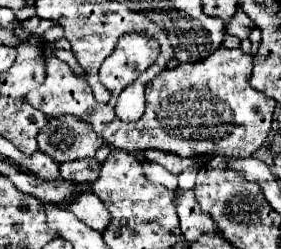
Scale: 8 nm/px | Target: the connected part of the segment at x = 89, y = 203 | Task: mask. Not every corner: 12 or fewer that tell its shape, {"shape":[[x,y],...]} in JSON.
{"shape":[[92,192],[68,204],[84,224],[104,232],[112,218]]}

